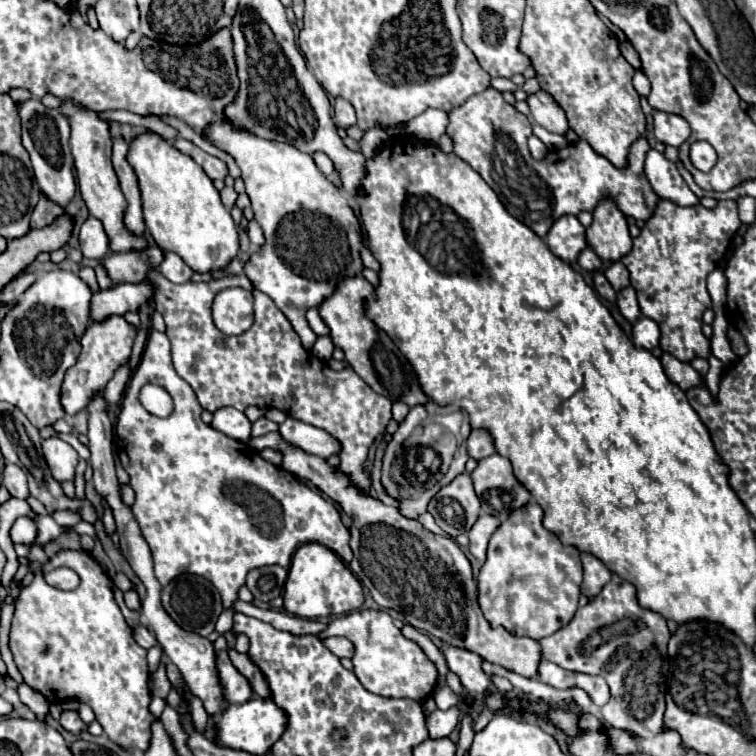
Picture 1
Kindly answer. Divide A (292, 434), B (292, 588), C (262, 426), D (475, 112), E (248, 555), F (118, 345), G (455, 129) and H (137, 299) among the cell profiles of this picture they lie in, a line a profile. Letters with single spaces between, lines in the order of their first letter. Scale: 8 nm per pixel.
A
B
C
D G
E
F
H

